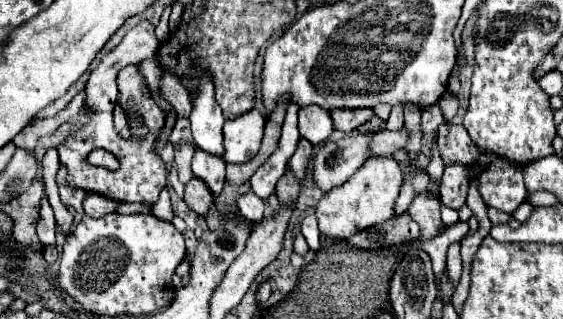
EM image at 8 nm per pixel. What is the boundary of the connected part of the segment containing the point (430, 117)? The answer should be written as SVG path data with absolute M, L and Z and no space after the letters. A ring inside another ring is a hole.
M438 104L422 108L422 122L420 122L422 134L436 134L436 130L442 122L446 122L446 120L444 120L444 114Z

